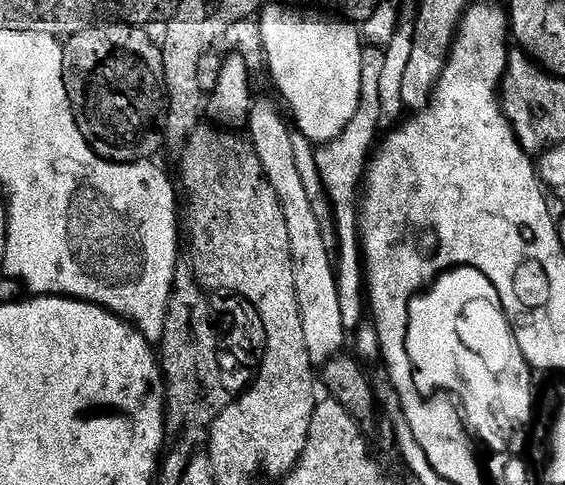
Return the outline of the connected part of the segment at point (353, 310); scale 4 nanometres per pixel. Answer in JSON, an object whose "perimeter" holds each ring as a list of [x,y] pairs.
{"perimeter":[[[365,47],[362,54],[362,90],[360,91],[358,110],[354,110],[354,118],[350,118],[346,130],[342,130],[342,134],[338,134],[338,138],[334,138],[328,144],[321,144],[315,149],[316,172],[320,175],[320,184],[324,187],[324,192],[328,195],[329,202],[332,203],[333,214],[336,215],[336,236],[340,239],[340,256],[338,252],[338,259],[335,261],[334,267],[336,269],[336,281],[338,282],[338,302],[342,302],[342,322],[345,329],[348,330],[359,328],[366,314],[365,309],[364,312],[362,310],[362,306],[364,307],[366,302],[364,295],[366,288],[362,273],[362,249],[358,235],[358,193],[362,188],[370,153],[378,140],[376,132],[379,133],[381,131],[382,105],[378,99],[378,85],[385,62],[384,48]]]}

